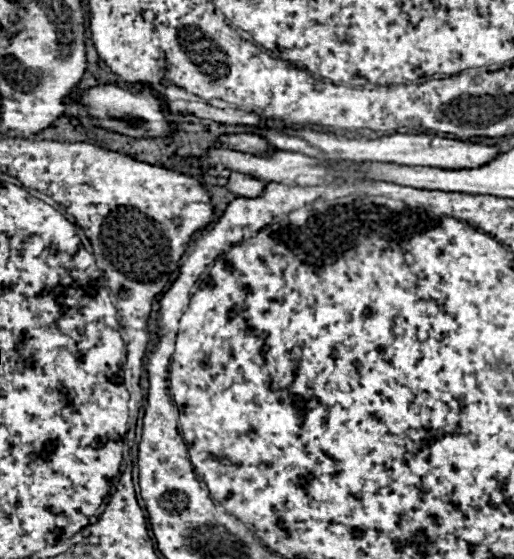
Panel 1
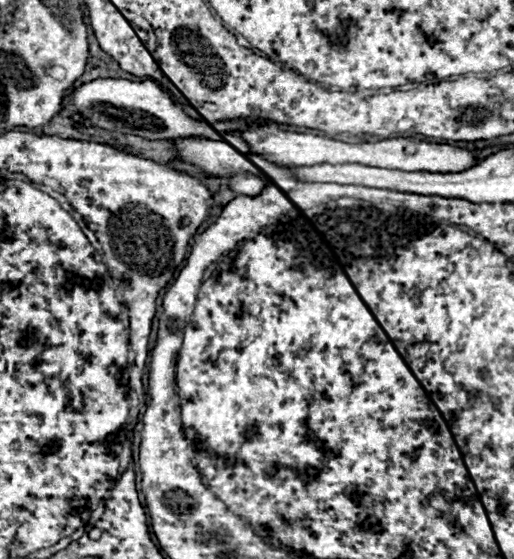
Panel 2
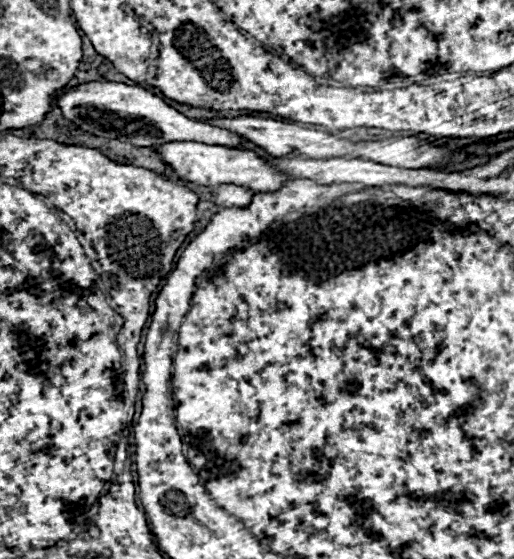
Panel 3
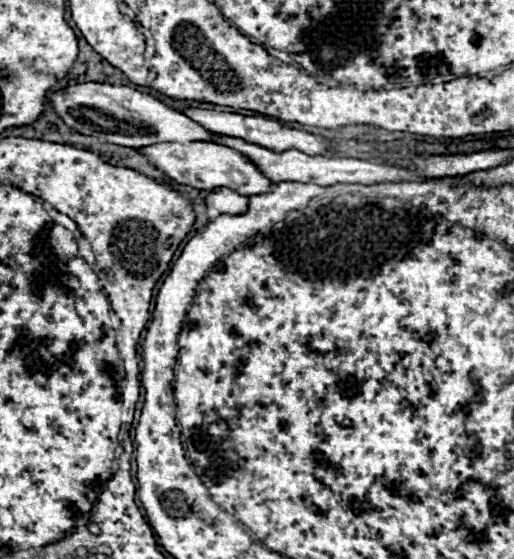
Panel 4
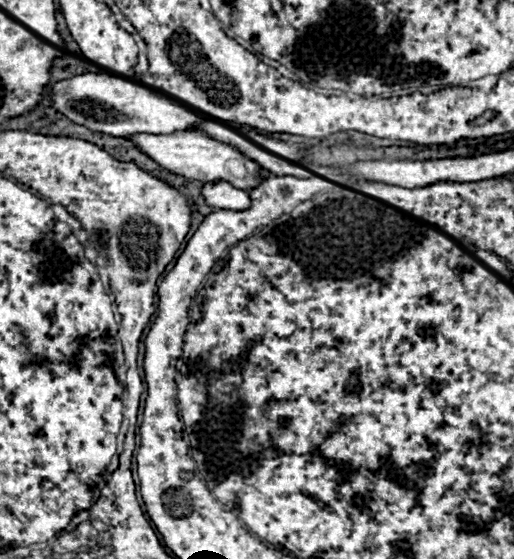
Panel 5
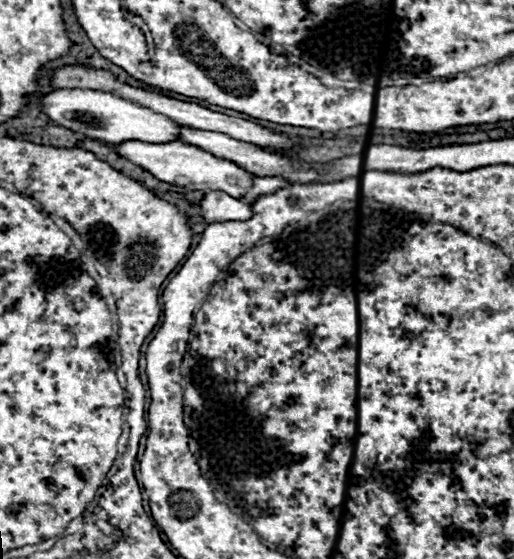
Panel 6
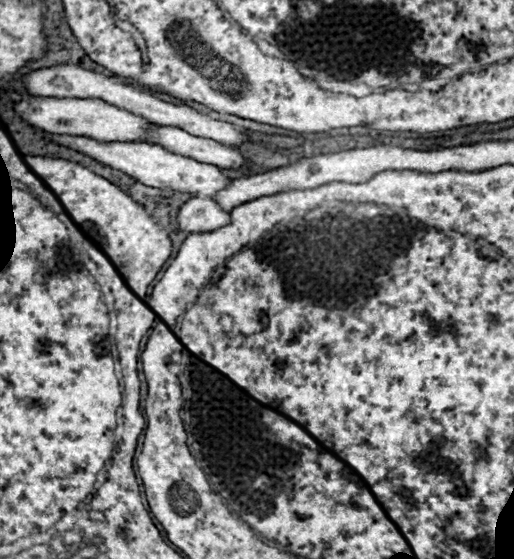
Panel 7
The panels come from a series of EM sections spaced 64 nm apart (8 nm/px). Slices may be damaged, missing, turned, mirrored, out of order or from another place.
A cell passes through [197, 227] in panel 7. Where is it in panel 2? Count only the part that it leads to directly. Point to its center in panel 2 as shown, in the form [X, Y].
[241, 184]

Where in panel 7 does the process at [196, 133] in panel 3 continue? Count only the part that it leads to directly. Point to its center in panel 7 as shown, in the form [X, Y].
[91, 118]

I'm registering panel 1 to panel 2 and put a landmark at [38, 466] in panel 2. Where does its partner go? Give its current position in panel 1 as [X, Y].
[37, 467]

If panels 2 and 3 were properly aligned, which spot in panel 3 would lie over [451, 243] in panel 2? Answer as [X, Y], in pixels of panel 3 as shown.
[456, 239]

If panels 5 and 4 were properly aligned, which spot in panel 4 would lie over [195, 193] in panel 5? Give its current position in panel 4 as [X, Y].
[190, 202]

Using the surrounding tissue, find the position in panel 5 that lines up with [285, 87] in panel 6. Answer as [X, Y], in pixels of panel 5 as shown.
[271, 95]

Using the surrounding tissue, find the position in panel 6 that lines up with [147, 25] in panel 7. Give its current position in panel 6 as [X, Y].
[153, 22]

